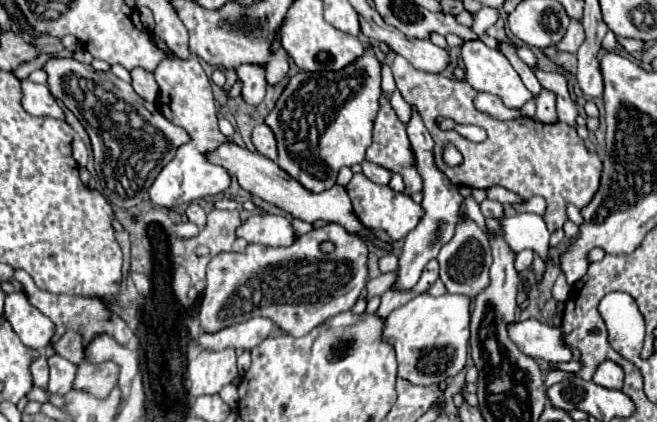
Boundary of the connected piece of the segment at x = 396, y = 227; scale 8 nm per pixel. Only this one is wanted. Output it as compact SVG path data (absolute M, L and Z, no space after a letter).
M354 174L354 178L350 180L350 184L346 186L346 192L352 200L354 212L356 216L372 230L382 228L384 232L388 232L388 236L392 240L402 240L412 228L416 228L418 220L422 218L424 210L420 204L416 204L408 194L398 194L394 190L390 190L388 186L380 186L370 182L364 174Z

